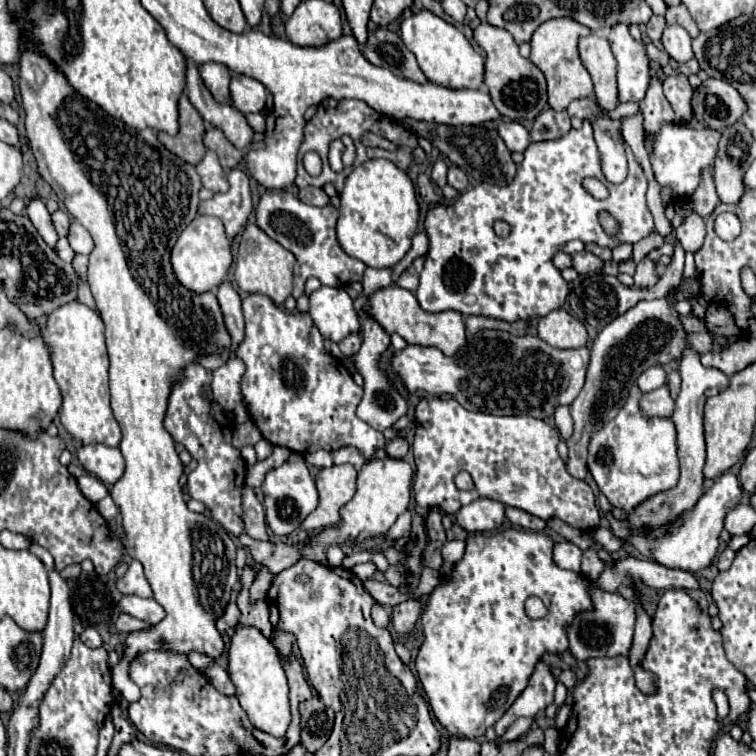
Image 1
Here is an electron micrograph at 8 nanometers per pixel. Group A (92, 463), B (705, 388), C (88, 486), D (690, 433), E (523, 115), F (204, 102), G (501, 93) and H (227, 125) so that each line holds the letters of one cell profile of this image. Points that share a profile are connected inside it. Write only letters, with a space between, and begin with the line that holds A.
A
B D
C
E G
F H

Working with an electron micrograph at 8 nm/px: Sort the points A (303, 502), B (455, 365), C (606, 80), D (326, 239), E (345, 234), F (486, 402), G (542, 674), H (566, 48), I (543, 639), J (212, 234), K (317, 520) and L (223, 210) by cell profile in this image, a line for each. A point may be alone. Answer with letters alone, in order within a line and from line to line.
A
B F
C
D
E
G
H
I
J
K
L

